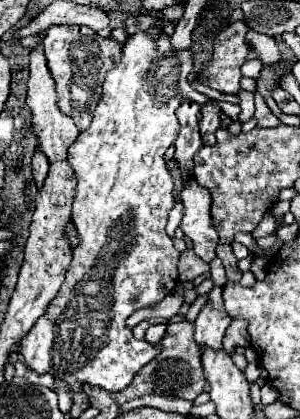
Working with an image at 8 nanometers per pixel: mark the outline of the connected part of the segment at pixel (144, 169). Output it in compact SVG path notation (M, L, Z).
M137 32L129 36L123 44L121 58L107 72L103 96L93 112L91 126L77 136L69 150L69 160L79 180L71 214L71 222L79 234L79 246L73 248L73 262L61 290L51 300L45 314L35 322L31 332L19 342L19 354L27 368L37 374L51 374L55 380L65 382L71 392L81 394L85 384L99 386L107 392L121 392L163 348L161 344L135 340L131 328L127 328L127 318L139 308L159 304L177 286L177 262L181 252L165 232L175 200L171 194L173 178L163 156L175 142L175 110L181 102L215 102L189 84L191 72L193 52L175 50L167 32L159 32L157 36Z

